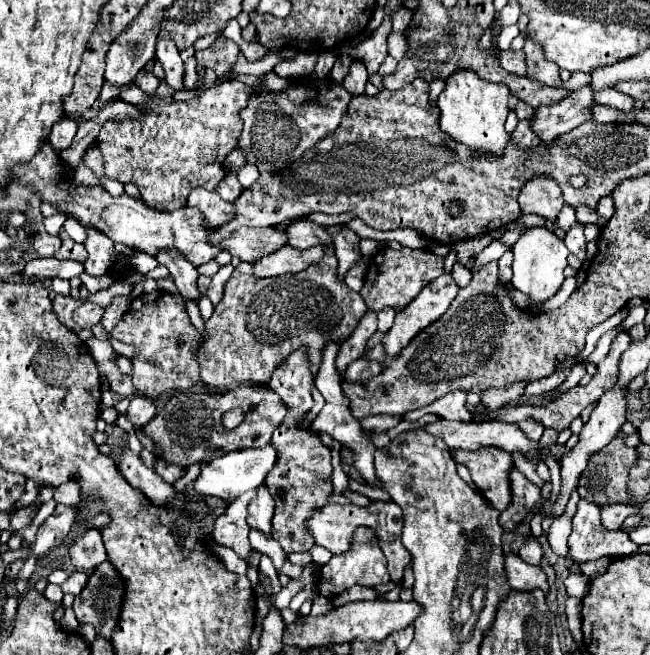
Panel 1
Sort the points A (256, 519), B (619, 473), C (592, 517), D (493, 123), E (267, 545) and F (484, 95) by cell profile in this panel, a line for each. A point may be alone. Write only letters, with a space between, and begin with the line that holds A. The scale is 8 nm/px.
A
B
C
D F
E

